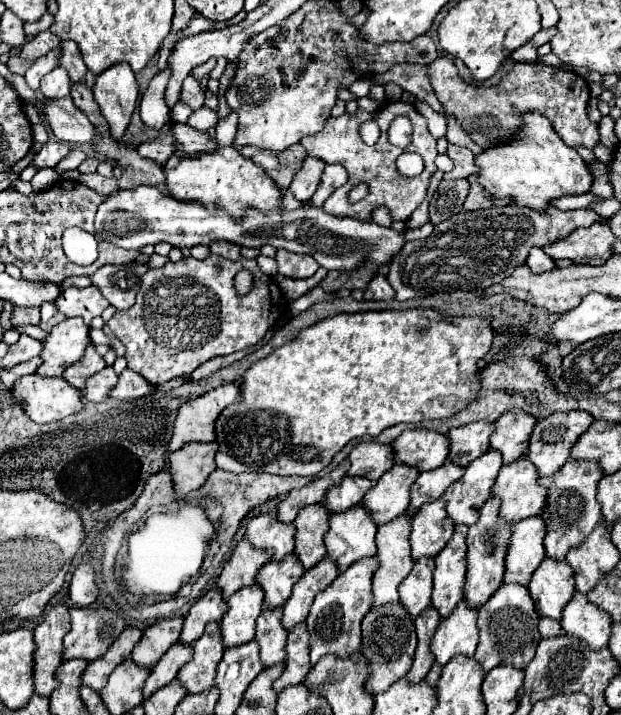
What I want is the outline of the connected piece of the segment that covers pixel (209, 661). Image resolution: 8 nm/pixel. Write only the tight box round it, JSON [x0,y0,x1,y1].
[178,624,224,694]

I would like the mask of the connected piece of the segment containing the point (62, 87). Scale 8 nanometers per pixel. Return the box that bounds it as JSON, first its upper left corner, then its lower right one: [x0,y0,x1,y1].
[40,68,70,98]

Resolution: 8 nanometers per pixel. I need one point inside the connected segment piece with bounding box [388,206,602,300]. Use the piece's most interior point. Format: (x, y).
(472, 250)

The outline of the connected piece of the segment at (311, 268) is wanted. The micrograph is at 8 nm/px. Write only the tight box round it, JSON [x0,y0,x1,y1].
[276,248,318,278]

